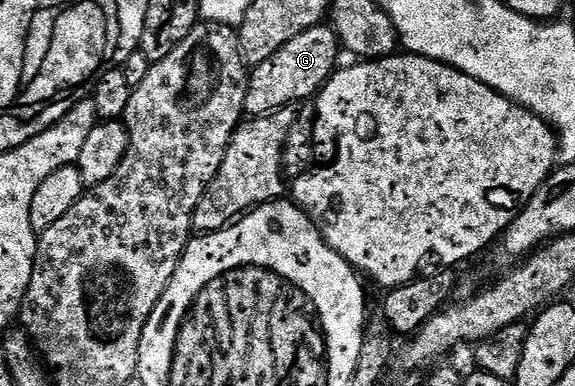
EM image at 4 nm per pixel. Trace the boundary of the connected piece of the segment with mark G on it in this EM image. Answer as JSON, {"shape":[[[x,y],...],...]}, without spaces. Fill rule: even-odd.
{"shape":[[[326,23],[305,30],[305,34],[297,34],[297,38],[285,42],[273,58],[265,58],[265,62],[250,69],[244,113],[251,118],[268,116],[278,108],[294,105],[294,100],[310,101],[318,96],[327,79],[340,67],[339,52],[341,45],[337,34]]]}

